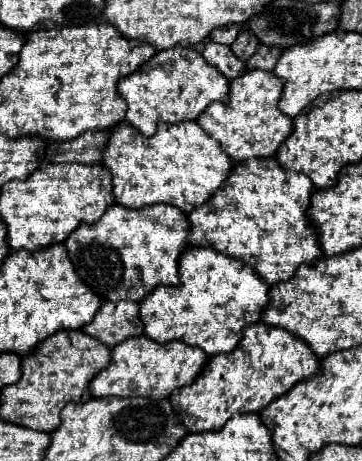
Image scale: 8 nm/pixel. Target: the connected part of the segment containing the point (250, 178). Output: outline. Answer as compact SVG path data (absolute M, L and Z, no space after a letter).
M275 157L237 163L227 183L207 203L189 213L189 243L241 257L269 285L289 281L299 265L313 265L323 257L317 231L305 217L313 191L315 185L307 175L285 171Z

